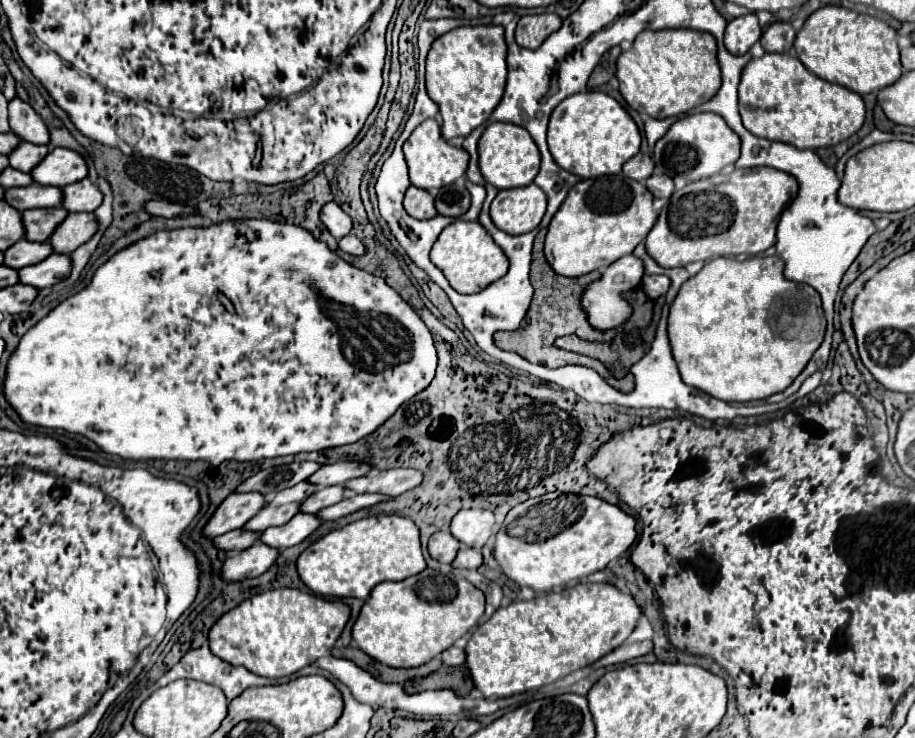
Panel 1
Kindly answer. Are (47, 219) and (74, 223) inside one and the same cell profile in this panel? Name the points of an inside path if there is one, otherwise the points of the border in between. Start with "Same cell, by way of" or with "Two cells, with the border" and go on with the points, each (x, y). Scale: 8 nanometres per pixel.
Two cells, with the border (48, 241), (48, 239), (52, 237), (53, 232), (57, 229), (57, 226), (61, 225), (61, 222), (64, 222), (65, 218), (70, 213)

